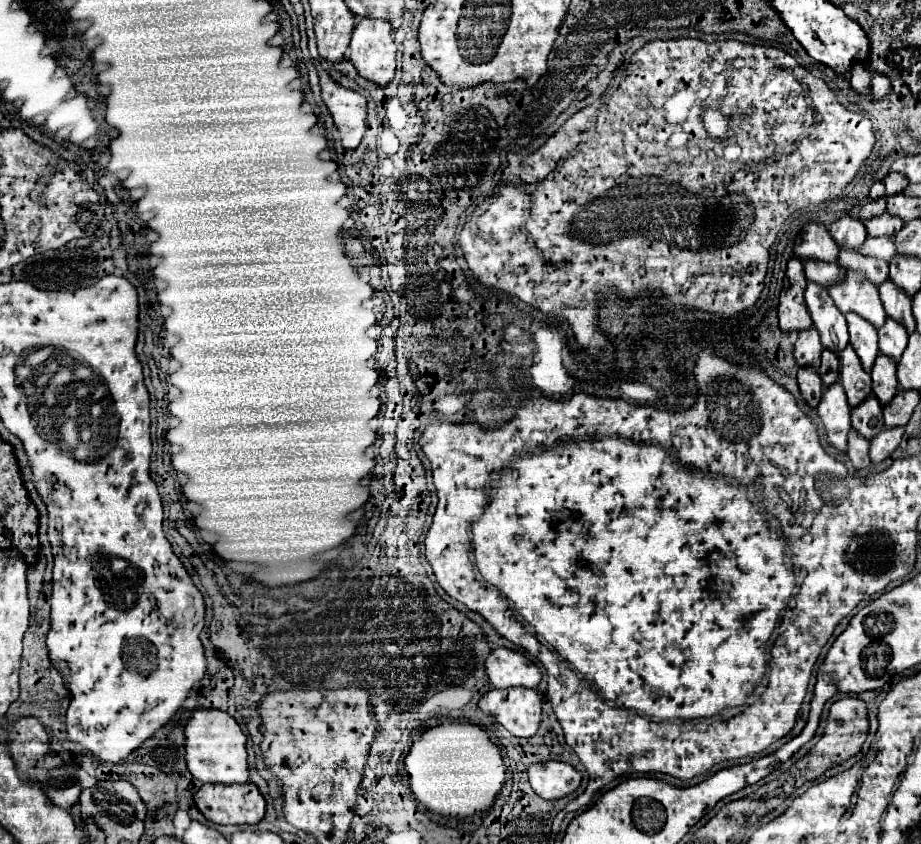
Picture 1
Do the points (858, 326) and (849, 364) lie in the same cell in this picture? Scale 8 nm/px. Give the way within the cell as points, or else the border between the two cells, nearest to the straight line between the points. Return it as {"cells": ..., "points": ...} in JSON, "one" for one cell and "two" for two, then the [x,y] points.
{"cells":"two","points":[[849,345],[854,349],[854,352],[856,352],[856,354],[858,355],[858,358],[862,363],[862,368],[867,373],[870,373]]}

